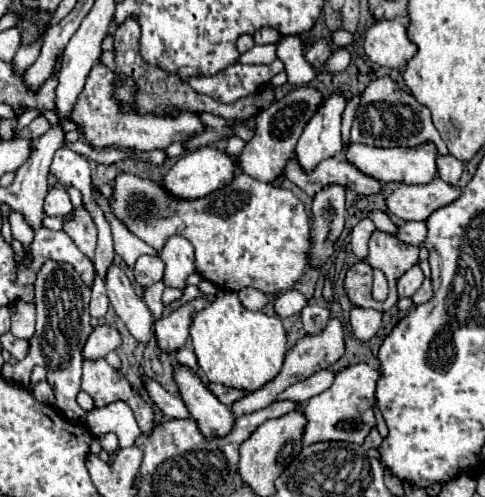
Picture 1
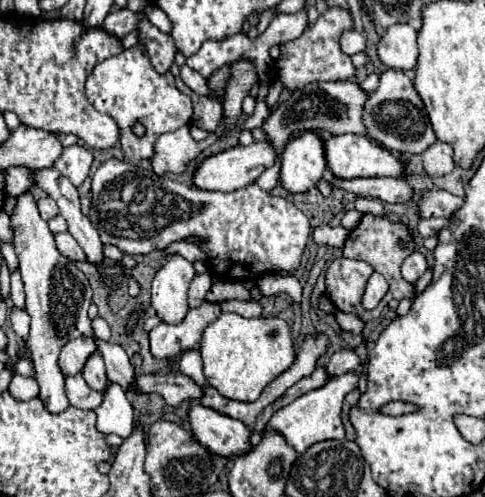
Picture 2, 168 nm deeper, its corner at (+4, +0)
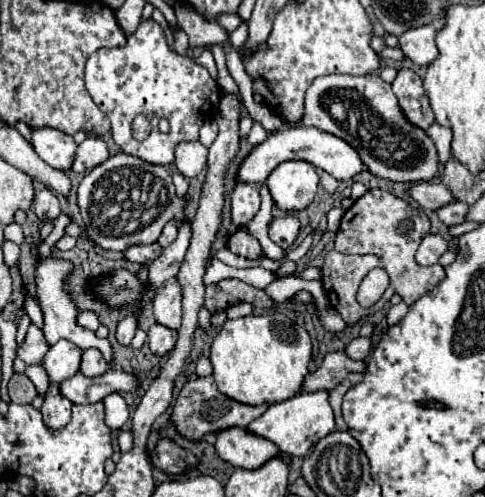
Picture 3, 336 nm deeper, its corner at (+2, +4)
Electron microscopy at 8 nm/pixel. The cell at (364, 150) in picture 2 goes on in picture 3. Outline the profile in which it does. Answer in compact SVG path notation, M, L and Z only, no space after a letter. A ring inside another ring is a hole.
M297 124L297 126L281 128L273 134L269 134L269 138L265 142L257 144L241 162L235 178L237 178L237 182L263 184L267 180L267 176L273 172L273 168L285 160L307 160L307 162L315 164L319 170L331 174L335 180L349 180L365 170L365 164L363 164L361 156L357 154L357 150L351 144L347 144L343 138L323 132L319 128L303 128L301 124Z

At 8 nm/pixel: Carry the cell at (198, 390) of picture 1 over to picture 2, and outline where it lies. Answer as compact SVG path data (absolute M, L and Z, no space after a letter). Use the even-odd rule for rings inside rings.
M201 404L189 410L191 430L197 442L217 456L241 456L251 450L251 430L235 418L223 416Z

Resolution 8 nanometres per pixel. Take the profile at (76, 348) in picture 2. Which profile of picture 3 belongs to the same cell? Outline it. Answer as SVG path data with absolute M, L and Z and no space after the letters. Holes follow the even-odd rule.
M59 340L55 346L51 346L47 356L43 358L43 366L47 370L49 380L59 384L59 382L75 376L79 372L81 354L83 354L83 350L69 340Z

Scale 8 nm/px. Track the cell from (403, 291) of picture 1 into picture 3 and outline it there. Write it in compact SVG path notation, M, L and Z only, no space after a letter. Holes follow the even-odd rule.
M427 234L419 248L417 248L417 254L415 254L415 260L419 266L431 266L439 260L439 256L447 252L447 242L441 238L441 236L431 236Z

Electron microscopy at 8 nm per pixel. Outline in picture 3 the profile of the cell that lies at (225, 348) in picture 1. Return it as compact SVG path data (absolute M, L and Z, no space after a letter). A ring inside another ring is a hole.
M281 312L245 316L223 324L213 338L209 358L219 392L243 404L273 404L299 394L299 386L309 372L307 364L311 358L311 338L303 326L295 324Z

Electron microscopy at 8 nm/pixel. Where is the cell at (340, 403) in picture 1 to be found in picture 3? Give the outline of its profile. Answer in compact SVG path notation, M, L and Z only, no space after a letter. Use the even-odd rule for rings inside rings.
M317 390L317 392L301 392L285 402L275 402L267 408L263 416L253 420L247 426L249 432L255 432L257 436L263 436L279 446L283 454L289 456L305 456L307 450L327 434L335 430L335 416L329 406L329 392Z

